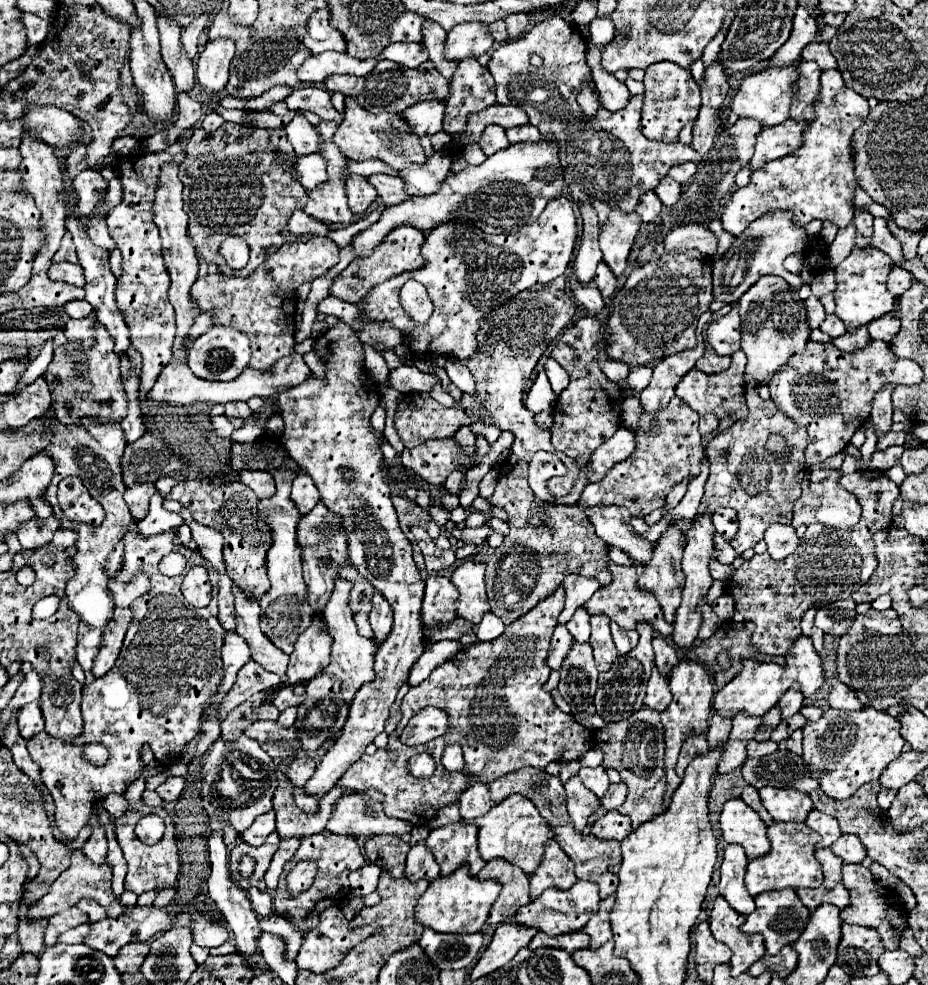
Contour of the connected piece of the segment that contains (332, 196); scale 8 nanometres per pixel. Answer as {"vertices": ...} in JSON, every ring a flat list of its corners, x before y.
{"vertices":[[322,122,316,128,324,136,324,144,322,144,320,154,328,160,330,180,320,184,318,188,310,190,308,204,306,204,304,212,320,222,334,226,334,228,348,226,352,222,354,214,348,210,346,192,344,192,346,176,342,174,342,168,346,164,346,158,342,156,338,146,332,142,332,136,334,136,334,130,338,128,338,124,336,122]]}

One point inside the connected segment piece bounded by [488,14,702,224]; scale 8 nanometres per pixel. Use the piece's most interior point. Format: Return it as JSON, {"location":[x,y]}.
{"location":[608,161]}

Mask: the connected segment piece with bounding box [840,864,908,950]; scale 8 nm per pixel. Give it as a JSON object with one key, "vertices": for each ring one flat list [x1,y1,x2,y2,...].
{"vertices":[[844,864,842,870,842,884,848,888,850,896,852,896,852,904,840,912,840,918,848,924,858,924,858,926,868,926,874,928,884,944,886,950,896,950,900,948,900,940,904,936,904,930,908,928,908,922,902,914,902,906,898,902,898,898,894,900,886,888,882,888,870,874,868,868,860,866,860,864]]}

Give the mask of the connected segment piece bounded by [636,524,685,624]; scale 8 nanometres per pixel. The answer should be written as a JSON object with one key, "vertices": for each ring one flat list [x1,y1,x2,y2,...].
{"vertices":[[668,524,666,532,656,544,652,560,644,564,644,572,638,578,638,588,652,592,664,612,664,620,674,624,676,608,680,606,680,590,684,586,685,576,681,568,684,544,680,544,680,534,672,524]]}

